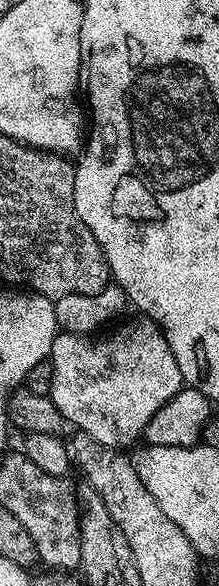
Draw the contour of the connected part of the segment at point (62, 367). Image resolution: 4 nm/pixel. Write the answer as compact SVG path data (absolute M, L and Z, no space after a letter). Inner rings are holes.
M139 319L131 337L99 337L103 335L80 335L78 333L60 332L56 336L49 364L53 371L51 380L51 401L61 411L68 426L76 425L84 438L96 441L106 449L126 450L126 445L134 446L135 440L144 436L149 419L161 411L161 407L179 390L185 382L177 359L165 339L162 329L153 321Z

